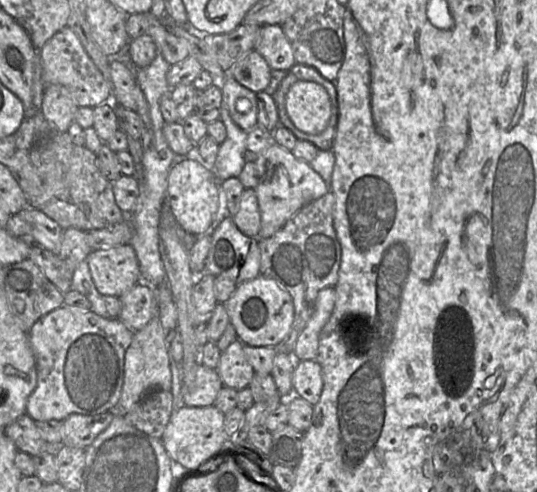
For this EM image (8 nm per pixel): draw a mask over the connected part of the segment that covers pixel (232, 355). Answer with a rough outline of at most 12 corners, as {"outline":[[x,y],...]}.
{"outline":[[243,343],[221,353],[216,371],[225,387],[247,388],[255,371]]}

